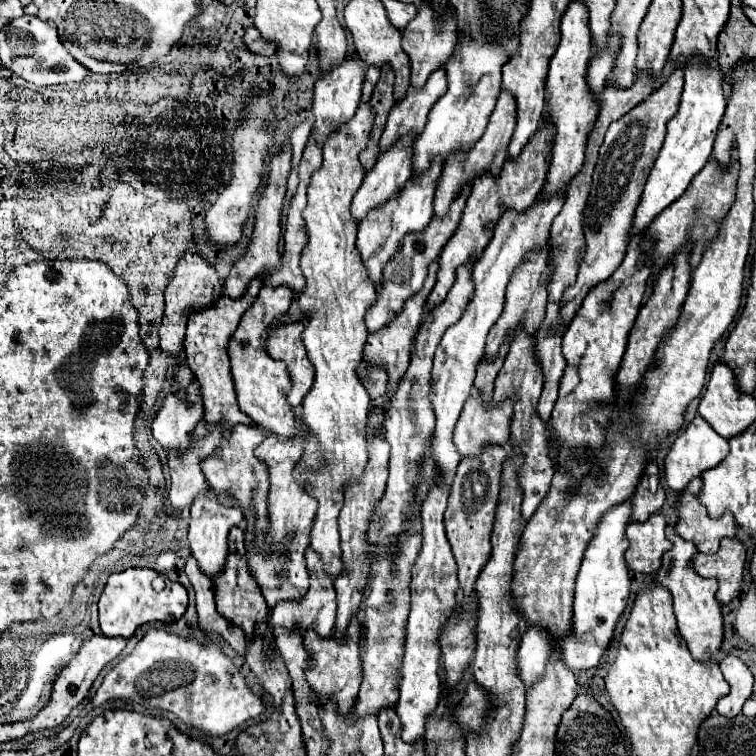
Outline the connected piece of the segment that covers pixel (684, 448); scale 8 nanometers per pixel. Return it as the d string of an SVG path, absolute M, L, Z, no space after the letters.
M697 415L683 433L677 435L673 447L669 449L669 455L665 459L665 479L667 479L667 485L673 489L673 491L683 491L687 487L687 483L695 477L699 477L703 471L707 469L713 469L715 465L719 465L721 459L725 459L729 453L729 443L727 439L723 439L721 435L717 435L709 425L707 421Z

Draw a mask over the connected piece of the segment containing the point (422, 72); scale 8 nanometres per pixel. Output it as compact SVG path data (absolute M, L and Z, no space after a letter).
M421 5L417 11L417 17L403 29L403 41L401 43L403 43L403 51L411 59L411 85L423 87L427 77L437 67L445 65L445 61L449 59L449 55L455 49L457 25L453 25L453 13L449 13L449 9L447 9L445 17L437 17L437 15L433 15L431 5Z

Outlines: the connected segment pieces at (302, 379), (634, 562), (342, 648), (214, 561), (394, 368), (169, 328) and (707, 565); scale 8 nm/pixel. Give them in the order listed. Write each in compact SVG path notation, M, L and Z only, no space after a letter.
M289 323L289 325L271 325L269 339L267 339L267 353L273 359L279 359L287 365L293 389L289 393L289 403L293 407L301 407L303 397L313 387L313 365L307 359L307 349L301 341L303 323Z
M651 515L645 523L629 523L627 525L627 539L629 549L625 553L625 561L629 569L637 573L657 573L661 567L661 557L673 545L665 537L667 521L661 515Z
M353 617L353 625L349 625L349 633L345 633L345 645L341 645L341 641L333 641L331 637L321 637L315 629L307 629L303 635L303 643L305 649L309 651L311 659L313 659L313 669L307 671L307 681L311 685L311 689L315 689L315 693L323 699L327 697L337 697L337 709L339 713L349 713L355 697L357 697L357 689L361 685L361 651L357 649L357 637L361 637L361 625L357 621L357 617Z
M209 487L209 493L197 495L197 501L191 505L191 519L189 519L189 545L191 545L191 555L197 559L199 569L215 579L227 561L227 535L233 525L239 525L243 521L241 509L233 505L233 497L227 495L217 495Z
M433 261L433 265L429 265L429 281L425 281L421 293L417 293L417 297L409 297L409 301L405 301L405 309L401 309L401 313L397 315L397 321L393 321L393 325L385 325L385 329L381 329L381 333L369 333L367 335L367 341L363 345L363 357L371 365L387 369L387 373L389 373L387 397L391 397L395 393L397 381L403 377L403 373L409 367L413 339L415 339L415 335L421 327L421 321L423 321L423 315L425 315L425 297L429 297L435 281L437 281L437 261Z
M193 253L183 255L183 259L177 263L177 269L175 269L175 275L173 275L171 283L165 289L165 321L159 327L159 337L161 337L159 347L163 351L175 355L177 367L175 367L173 379L179 383L181 391L187 389L187 385L193 381L193 371L189 369L189 365L183 359L183 341L185 341L185 325L187 325L185 309L189 309L189 313L207 309L219 299L221 291L223 291L223 285L221 285L221 279L217 275L217 271L213 267L209 267L203 257L193 255Z
M723 539L717 553L713 555L697 553L693 557L693 569L701 577L715 577L719 581L717 601L729 603L739 593L739 587L743 581L745 557L747 557L747 551L741 541Z

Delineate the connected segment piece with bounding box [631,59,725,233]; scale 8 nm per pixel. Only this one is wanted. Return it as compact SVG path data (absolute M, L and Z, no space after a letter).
M693 59L689 67L685 69L685 89L681 93L681 105L677 115L667 123L667 137L661 147L661 153L655 161L655 167L651 169L651 175L647 179L643 199L635 213L635 223L631 233L641 233L649 227L649 223L685 189L689 187L689 181L705 167L705 161L709 161L713 141L717 135L717 125L721 123L721 117L725 113L725 95L723 95L723 75L717 69L717 63L703 65L701 59Z

